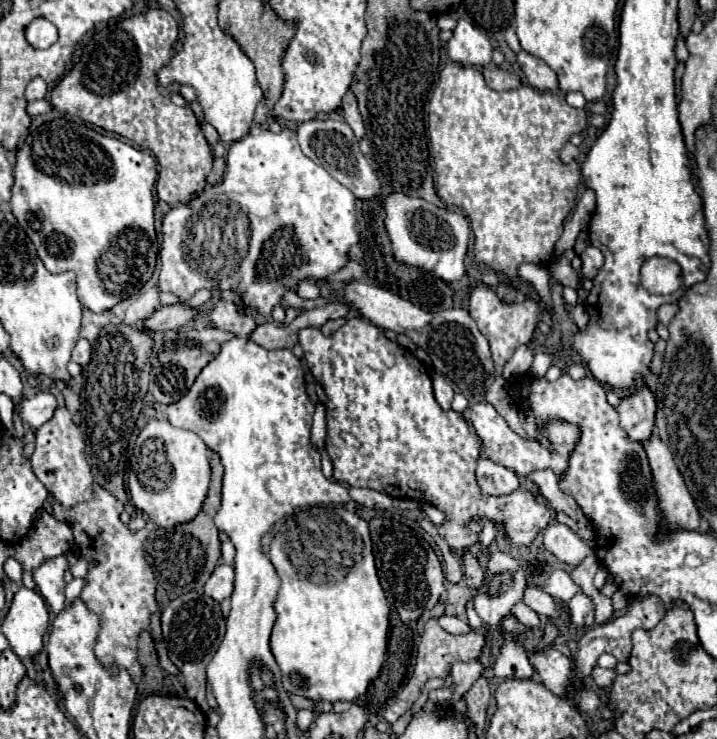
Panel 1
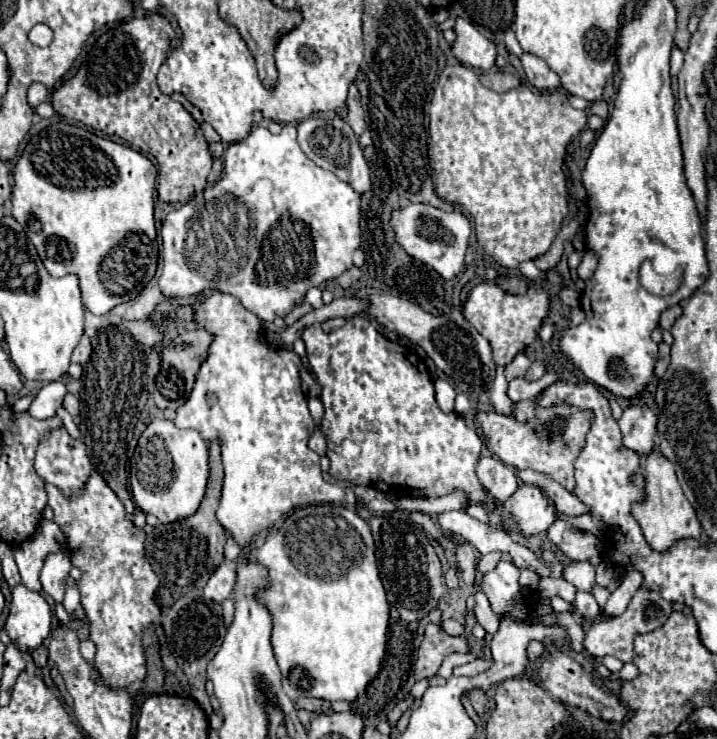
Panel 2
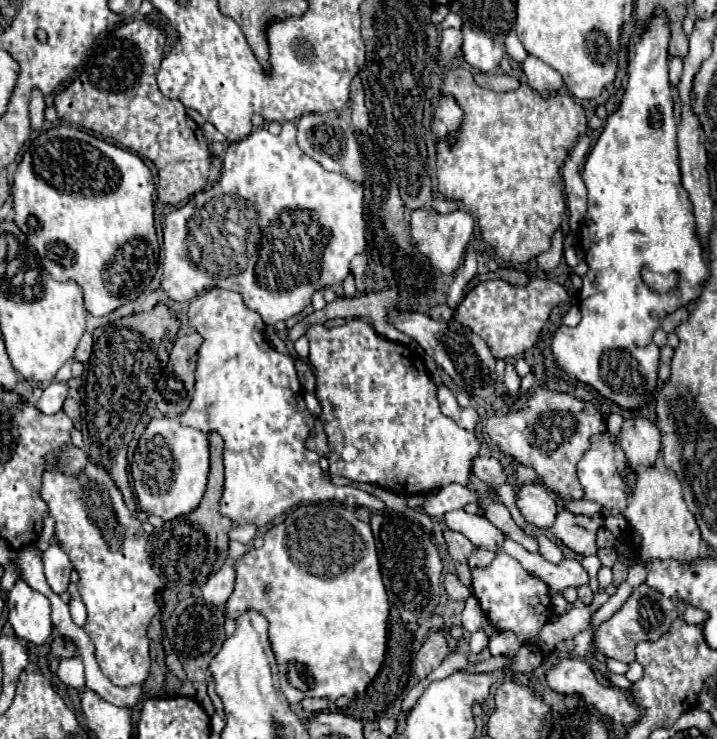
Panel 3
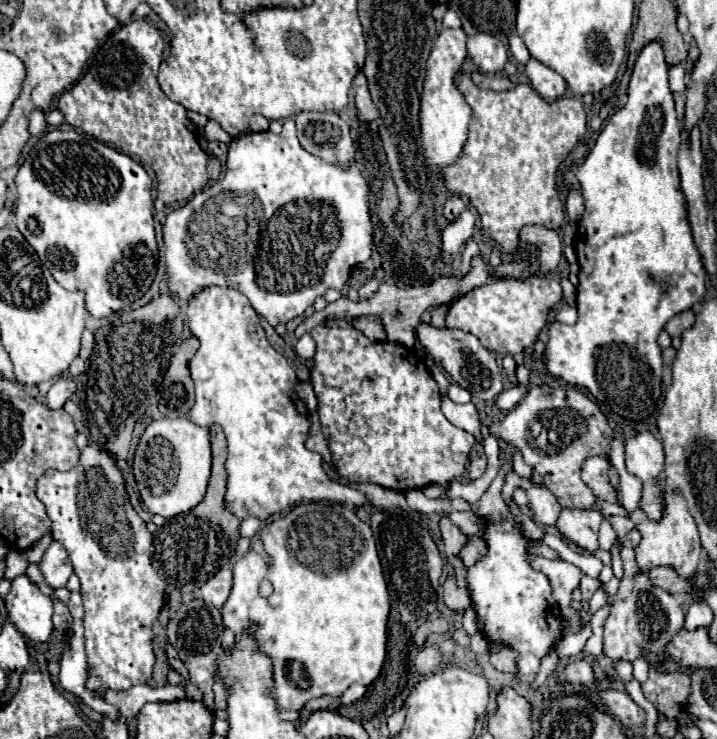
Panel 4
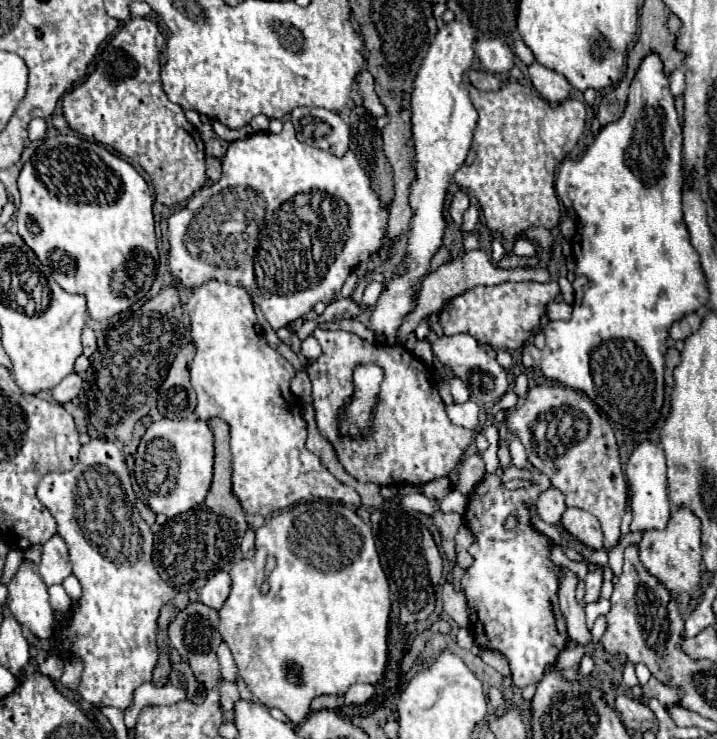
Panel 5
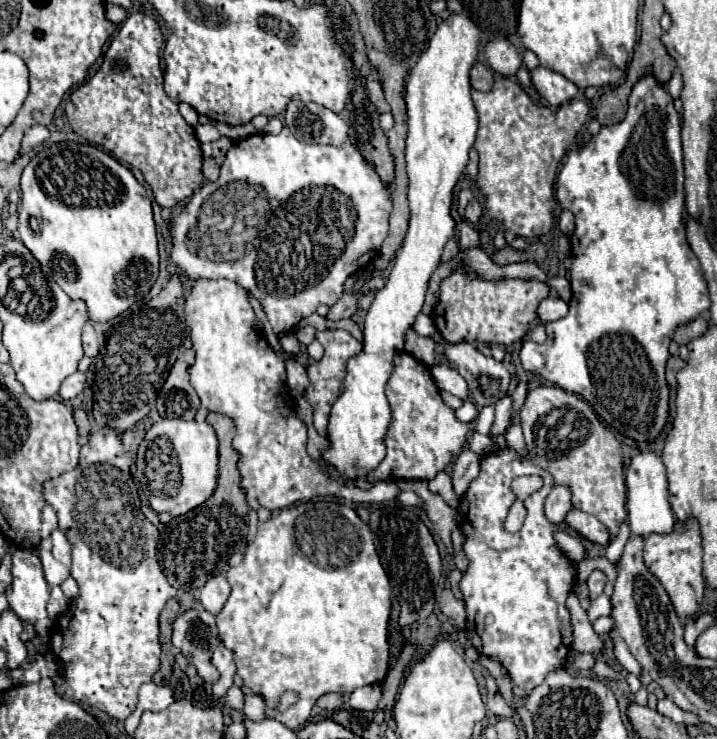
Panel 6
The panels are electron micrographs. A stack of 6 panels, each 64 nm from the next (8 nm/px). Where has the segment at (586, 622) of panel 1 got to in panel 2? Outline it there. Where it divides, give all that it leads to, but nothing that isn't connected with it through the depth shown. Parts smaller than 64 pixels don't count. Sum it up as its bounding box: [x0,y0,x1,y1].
[574,590,600,618]

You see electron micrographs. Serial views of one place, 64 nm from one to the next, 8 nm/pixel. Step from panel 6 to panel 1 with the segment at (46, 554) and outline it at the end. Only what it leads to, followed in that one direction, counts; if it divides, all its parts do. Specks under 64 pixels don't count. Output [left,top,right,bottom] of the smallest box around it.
[34,556,68,614]

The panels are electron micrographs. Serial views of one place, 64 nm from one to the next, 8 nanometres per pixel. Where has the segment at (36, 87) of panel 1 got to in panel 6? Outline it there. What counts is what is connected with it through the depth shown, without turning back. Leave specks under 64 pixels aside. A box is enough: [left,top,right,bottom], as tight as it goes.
[20,124,50,156]

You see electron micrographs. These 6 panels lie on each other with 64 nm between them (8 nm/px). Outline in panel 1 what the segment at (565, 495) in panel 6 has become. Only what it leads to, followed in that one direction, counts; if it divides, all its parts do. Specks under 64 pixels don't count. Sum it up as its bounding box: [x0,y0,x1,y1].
[300,316,554,550]

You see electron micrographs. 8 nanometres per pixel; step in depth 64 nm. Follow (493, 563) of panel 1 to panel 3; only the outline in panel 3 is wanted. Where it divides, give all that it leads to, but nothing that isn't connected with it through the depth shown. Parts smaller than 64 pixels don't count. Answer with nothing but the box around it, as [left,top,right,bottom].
[468,548,494,568]

